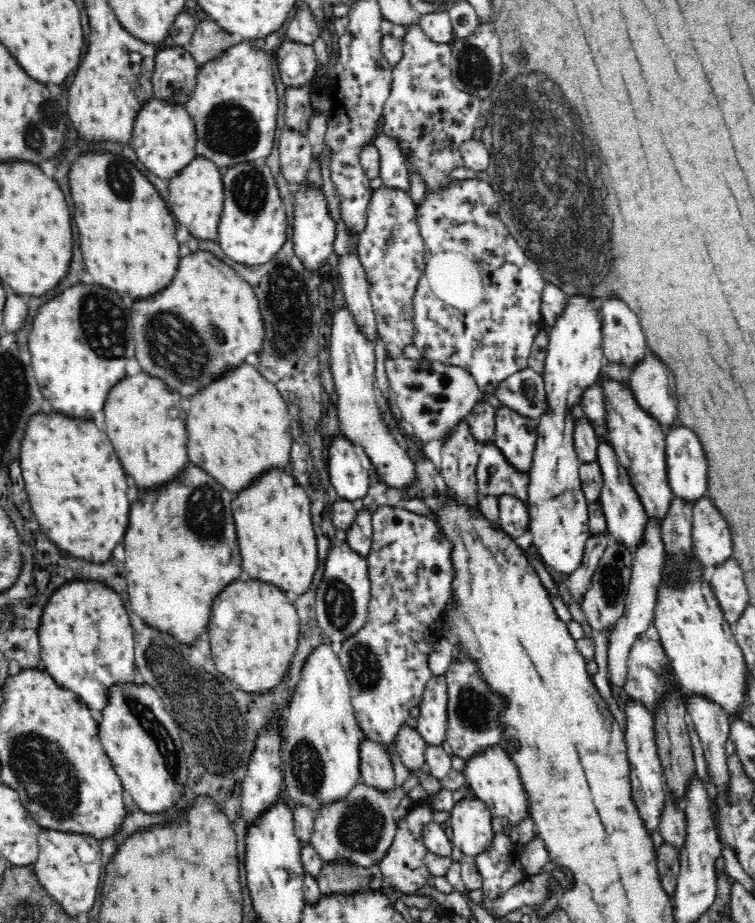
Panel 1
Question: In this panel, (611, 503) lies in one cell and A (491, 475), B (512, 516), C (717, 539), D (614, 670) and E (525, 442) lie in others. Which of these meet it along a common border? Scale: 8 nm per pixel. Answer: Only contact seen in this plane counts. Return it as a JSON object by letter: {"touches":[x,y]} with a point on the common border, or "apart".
{"A":"apart","B":"apart","C":"apart","D":{"touches":[645,535]},"E":"apart"}

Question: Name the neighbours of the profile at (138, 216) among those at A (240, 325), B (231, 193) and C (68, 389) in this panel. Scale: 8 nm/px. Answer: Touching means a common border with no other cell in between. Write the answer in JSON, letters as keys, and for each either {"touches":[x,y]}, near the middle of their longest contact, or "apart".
{"A":{"touches":[162,289]},"B":"apart","C":{"touches":[110,290]}}

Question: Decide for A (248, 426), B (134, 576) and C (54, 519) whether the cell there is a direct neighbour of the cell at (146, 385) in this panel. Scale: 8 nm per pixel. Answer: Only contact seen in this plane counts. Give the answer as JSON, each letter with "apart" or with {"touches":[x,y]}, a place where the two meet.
{"A":{"touches":[188,439]},"B":{"touches":[178,477]},"C":{"touches":[115,453]}}

